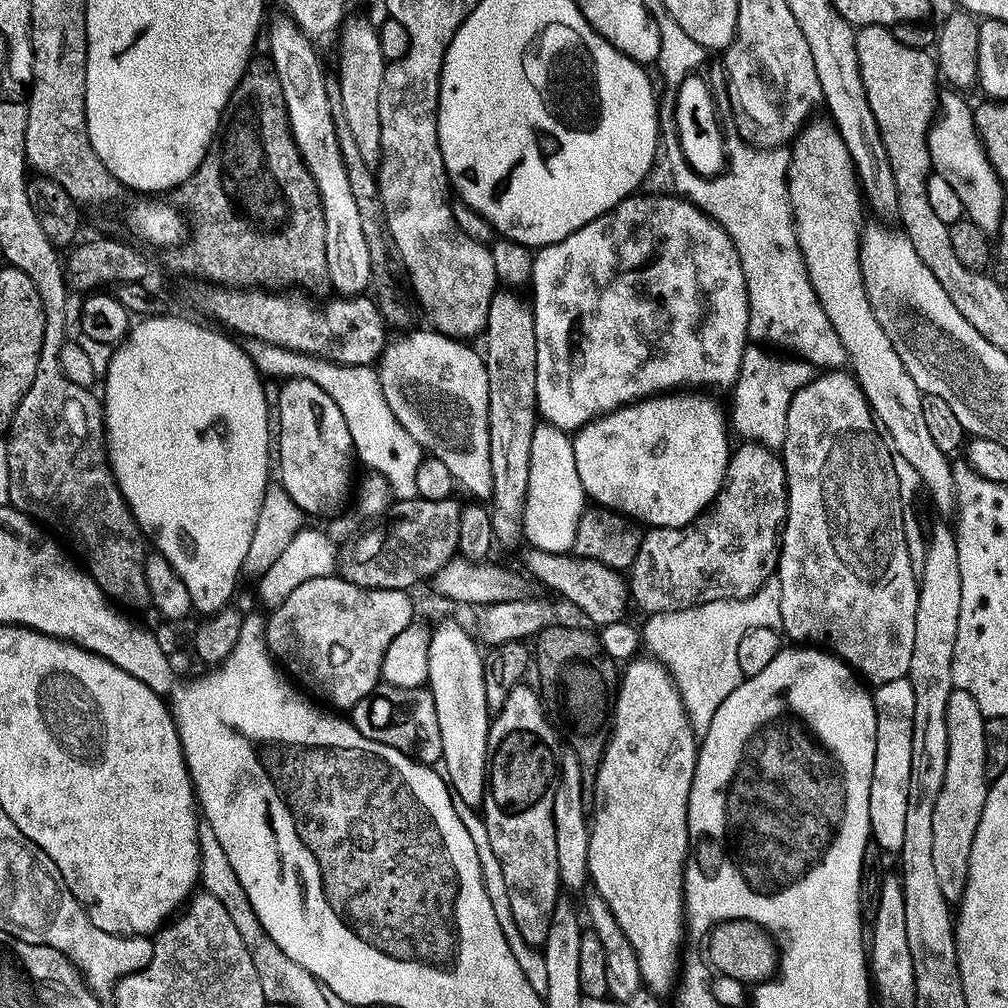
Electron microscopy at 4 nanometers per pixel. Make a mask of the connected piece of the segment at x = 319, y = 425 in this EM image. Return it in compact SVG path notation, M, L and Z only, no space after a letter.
M288 378L283 381L284 384L277 394L276 400L274 396L274 416L280 419L280 476L278 483L286 490L286 494L290 494L290 498L294 498L294 506L298 506L303 510L305 517L312 516L336 516L344 508L344 503L349 503L350 493L354 488L354 480L352 484L352 460L354 464L354 449L352 447L352 439L350 438L350 430L346 426L346 418L342 418L342 410L338 410L338 402L334 402L334 398L330 398L330 394L326 394L326 390L322 390L322 386L318 386L314 382L310 382L306 378Z

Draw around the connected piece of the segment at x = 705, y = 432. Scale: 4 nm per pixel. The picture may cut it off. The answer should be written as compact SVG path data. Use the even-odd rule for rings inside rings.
M680 390L677 391L675 394L657 394L655 396L648 397L647 400L638 400L634 404L626 404L623 408L616 408L612 412L607 412L604 416L597 416L595 420L592 421L591 424L585 424L583 428L579 429L571 437L571 442L574 450L574 461L575 465L577 466L578 470L578 477L579 481L584 487L584 492L587 496L587 499L591 501L593 505L599 506L601 508L610 508L613 512L619 512L644 526L651 526L652 528L666 528L666 527L684 527L688 523L692 522L697 515L699 515L705 508L712 503L715 499L716 495L719 494L721 488L725 482L725 476L728 470L728 461L730 457L730 447L728 448L728 434L730 435L730 424L729 421L726 419L726 412L719 408L718 405L715 404L714 401L711 400L711 395L708 394L701 394L699 391L696 390Z

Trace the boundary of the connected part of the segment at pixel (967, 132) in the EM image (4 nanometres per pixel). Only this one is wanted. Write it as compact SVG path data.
M948 90L938 100L938 115L932 121L928 132L928 149L932 158L934 172L950 182L951 189L958 194L964 207L963 215L973 220L982 230L989 234L999 233L1000 221L1005 219L1004 184L992 157L988 154L980 131L976 129L973 105L963 100L959 91Z

